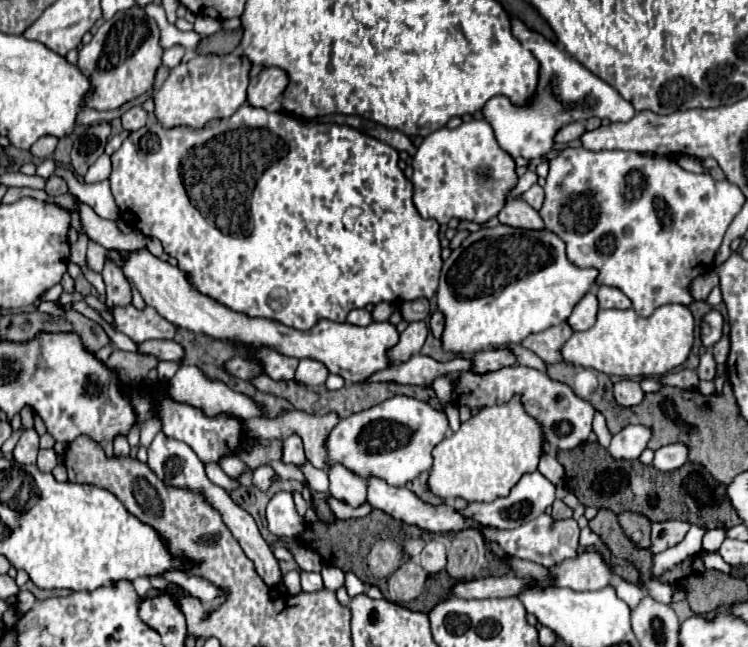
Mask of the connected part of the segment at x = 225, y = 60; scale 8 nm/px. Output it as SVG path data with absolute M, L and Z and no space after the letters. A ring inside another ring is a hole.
M236 52L226 56L198 54L186 64L178 64L170 70L164 86L154 94L154 114L164 128L190 126L202 128L210 120L232 116L246 102L250 62Z

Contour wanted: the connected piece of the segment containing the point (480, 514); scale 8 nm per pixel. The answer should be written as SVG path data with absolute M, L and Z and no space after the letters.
M534 470L534 472L524 474L516 482L516 486L510 490L508 496L496 498L494 502L488 502L488 504L472 502L462 512L466 512L466 516L474 516L474 520L478 520L480 524L490 524L494 528L518 528L518 524L530 522L538 518L542 512L546 512L554 500L556 500L556 486L546 476L542 476L538 470Z

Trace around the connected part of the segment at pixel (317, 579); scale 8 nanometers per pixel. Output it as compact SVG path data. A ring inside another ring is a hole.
M300 572L302 576L302 590L304 592L318 592L324 588L322 576L318 572Z

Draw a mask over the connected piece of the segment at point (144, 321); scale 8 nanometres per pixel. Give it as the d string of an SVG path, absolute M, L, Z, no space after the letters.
M134 306L114 308L114 320L116 320L116 330L124 332L138 344L152 338L172 340L176 332L174 324L158 316L158 312L154 312L154 308L150 306L146 306L144 310L136 310Z

